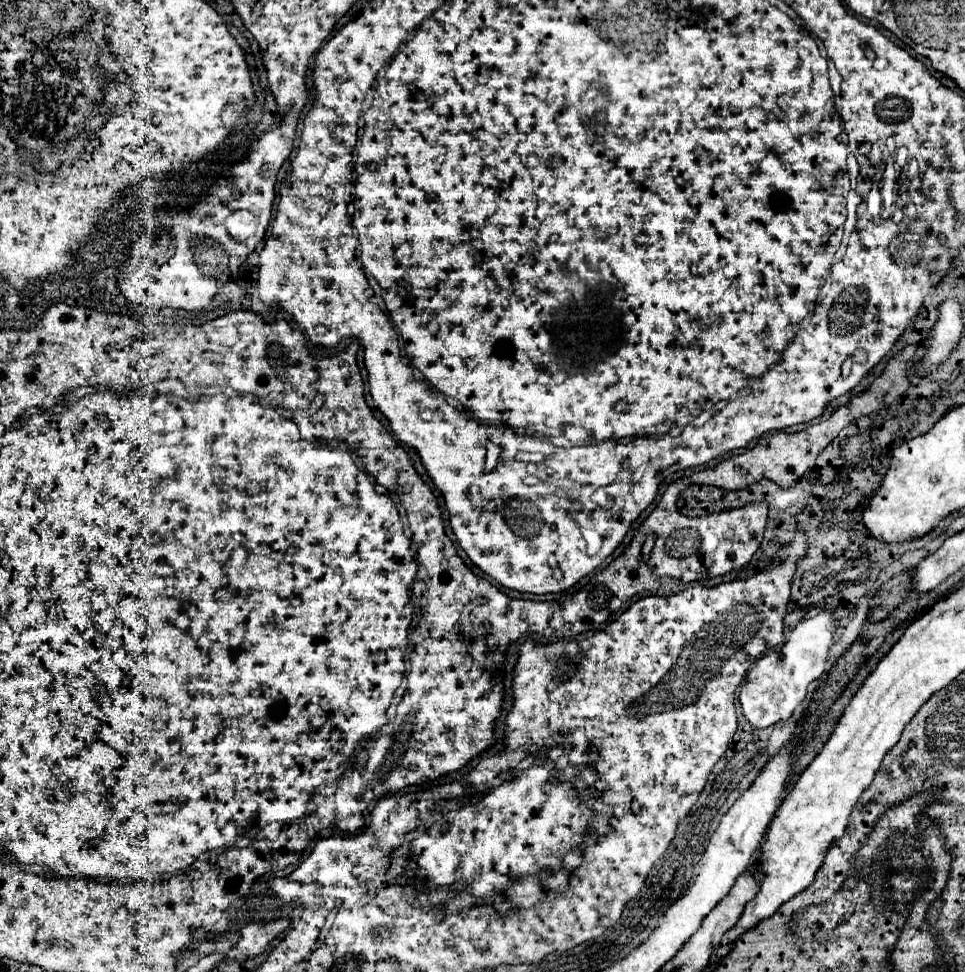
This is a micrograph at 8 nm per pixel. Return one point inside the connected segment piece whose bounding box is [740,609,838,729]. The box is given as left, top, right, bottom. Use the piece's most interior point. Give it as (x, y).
(777, 684)

